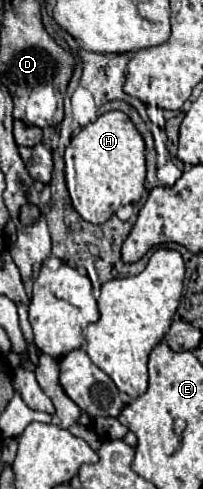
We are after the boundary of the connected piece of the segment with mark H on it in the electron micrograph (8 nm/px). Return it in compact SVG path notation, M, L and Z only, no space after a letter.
M108 111L80 129L66 147L66 185L74 209L88 223L108 221L118 207L140 201L146 181L144 139L122 111Z

